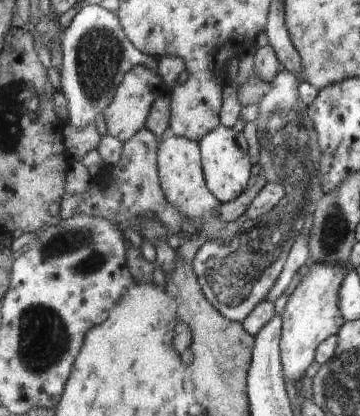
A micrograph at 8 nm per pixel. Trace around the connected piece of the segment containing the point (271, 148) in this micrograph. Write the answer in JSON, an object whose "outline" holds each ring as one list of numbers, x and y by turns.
{"outline":[[284,70,271,80,271,89,260,99,259,113,255,124,260,144,258,164,265,172,268,182,282,184,288,191,288,197,279,202,271,211,263,214,258,220,249,219,242,224,238,233,226,244,216,241,206,241,200,245,191,260,197,281,204,296,216,310,229,321,241,322,254,310,254,307,267,298,267,292,274,286,276,279,283,269,293,240,302,227,312,222,312,214,319,198,324,194,320,190,320,152,319,134,316,132,315,122,311,119,304,106,297,105,297,95,300,80,295,74]]}

